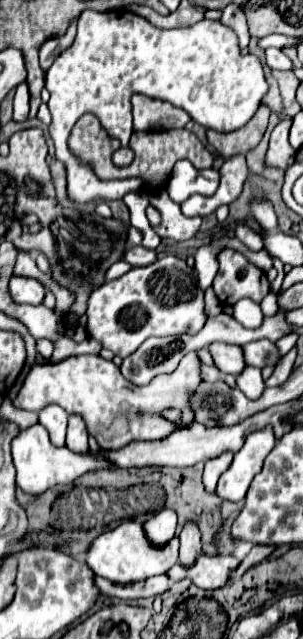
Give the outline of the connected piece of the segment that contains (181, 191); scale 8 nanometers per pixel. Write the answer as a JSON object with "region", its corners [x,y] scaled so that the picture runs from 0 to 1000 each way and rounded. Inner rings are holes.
{"region":[[[591,250],[578,257],[578,266],[564,269],[564,285],[551,288],[551,300],[578,316],[597,319],[630,304],[683,308],[706,305],[723,285],[719,266],[703,266],[703,263],[650,266],[624,250]]]}

